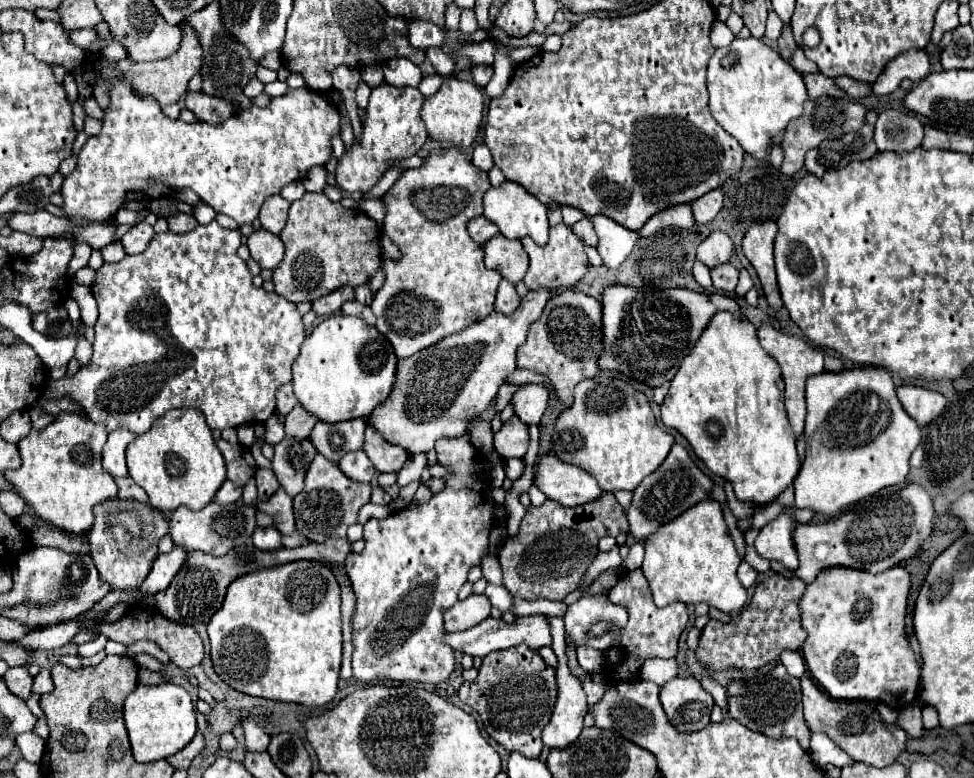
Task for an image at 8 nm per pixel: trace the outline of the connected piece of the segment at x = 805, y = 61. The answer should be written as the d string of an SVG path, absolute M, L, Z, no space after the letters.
M797 48L795 52L793 52L793 56L791 56L793 60L789 62L791 66L793 66L793 70L797 70L799 74L811 74L811 72L819 72L819 68L817 68L817 64L815 62L811 62L809 58L805 58L805 54L803 54L803 50L801 48Z

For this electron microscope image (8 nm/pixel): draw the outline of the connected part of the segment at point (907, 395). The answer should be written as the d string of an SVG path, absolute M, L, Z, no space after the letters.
M899 386L897 396L905 412L919 424L925 426L935 420L947 406L947 398L935 390L921 386Z

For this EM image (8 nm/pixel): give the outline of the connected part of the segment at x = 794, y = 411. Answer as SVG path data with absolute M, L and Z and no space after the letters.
M759 326L757 328L757 336L759 336L759 342L761 346L771 352L771 356L779 362L781 366L781 372L783 372L783 401L785 410L787 410L787 416L789 416L789 422L791 422L791 428L793 432L799 436L805 428L805 382L809 376L815 376L819 372L823 372L823 350L821 348L815 348L813 344L809 344L805 338L799 338L799 336L791 336L787 332L781 332L781 330L775 330L773 326Z

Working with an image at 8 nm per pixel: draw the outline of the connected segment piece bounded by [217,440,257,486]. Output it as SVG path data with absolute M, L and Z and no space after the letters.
M217 440L217 446L227 464L227 478L235 484L245 486L249 478L255 474L255 466L257 466L251 456L251 450L243 444L241 444L241 450L233 448L233 444L229 444L227 440Z

